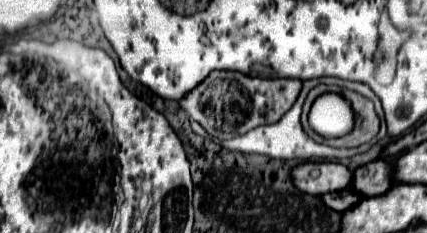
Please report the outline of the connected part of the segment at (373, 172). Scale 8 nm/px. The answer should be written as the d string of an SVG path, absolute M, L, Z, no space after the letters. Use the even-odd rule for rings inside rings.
M377 159L369 165L357 167L353 171L351 189L355 189L363 197L375 197L385 193L393 185L393 169L387 161Z

